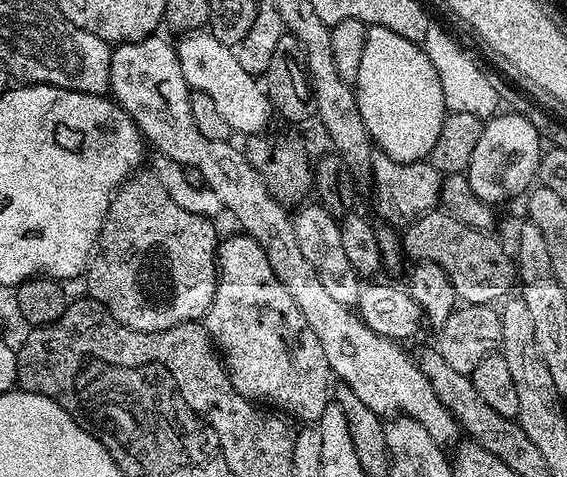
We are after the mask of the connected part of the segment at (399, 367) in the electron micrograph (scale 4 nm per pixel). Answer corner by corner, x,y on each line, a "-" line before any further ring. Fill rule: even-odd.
159,36
125,41
112,48
110,96
133,119
143,132
144,142
150,148
152,145
155,153
173,159
176,166
197,167
197,171
205,175
205,185
221,199
224,210
239,220
238,228
265,251
273,275
281,279
285,291
293,295
293,303
297,303
301,315
305,315
305,323
313,327
313,335
317,335
321,351
325,351
332,374
380,417
411,417
433,435
438,445
450,446
450,441
461,433
458,421
431,421
431,405
419,405
419,401
415,401
415,381
411,381
411,373
419,370
418,360
412,354
410,357
400,342
377,335
359,318
358,312
328,295
321,279
317,279
317,271
313,271
313,263
301,252
293,231
292,214
270,193
261,175
253,171
246,152
242,148
234,149
231,141
205,139
205,135
197,131
191,106
193,90
188,87
185,75
181,75
176,46

